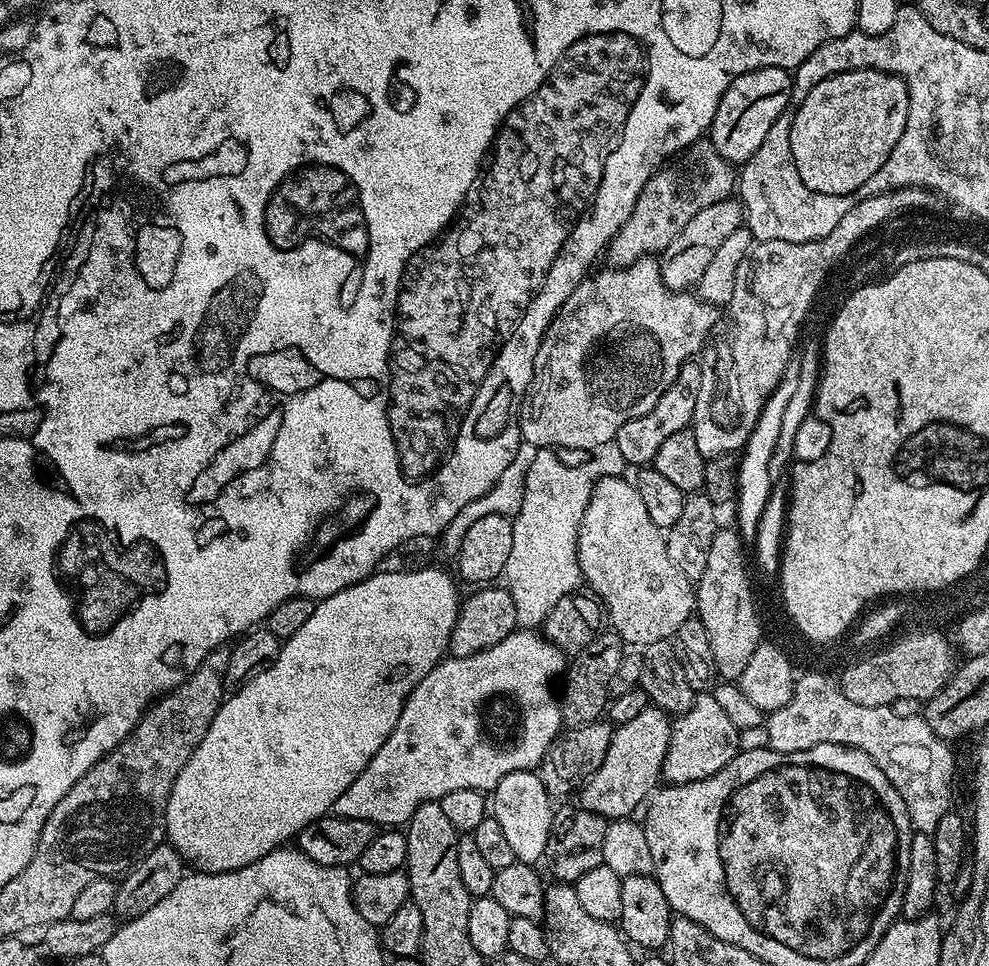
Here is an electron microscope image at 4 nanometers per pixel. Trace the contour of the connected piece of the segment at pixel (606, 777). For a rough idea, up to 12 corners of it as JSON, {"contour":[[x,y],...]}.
{"contour":[[655,706],[619,725],[579,807],[631,817],[661,783],[671,729]]}

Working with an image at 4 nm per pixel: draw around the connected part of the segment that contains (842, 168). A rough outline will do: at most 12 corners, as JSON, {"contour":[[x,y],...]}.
{"contour":[[867,68],[796,105],[790,150],[818,194],[855,194],[902,138],[901,76]]}

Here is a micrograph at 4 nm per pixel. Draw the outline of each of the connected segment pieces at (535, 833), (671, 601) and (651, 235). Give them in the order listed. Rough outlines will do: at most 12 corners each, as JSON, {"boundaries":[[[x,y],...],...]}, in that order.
{"boundaries":[[[506,774],[490,814],[517,861],[544,860],[553,811],[540,775]],[[606,476],[583,583],[625,645],[675,637],[696,594],[635,483]],[[695,140],[646,182],[606,260],[663,252],[737,169]]]}

